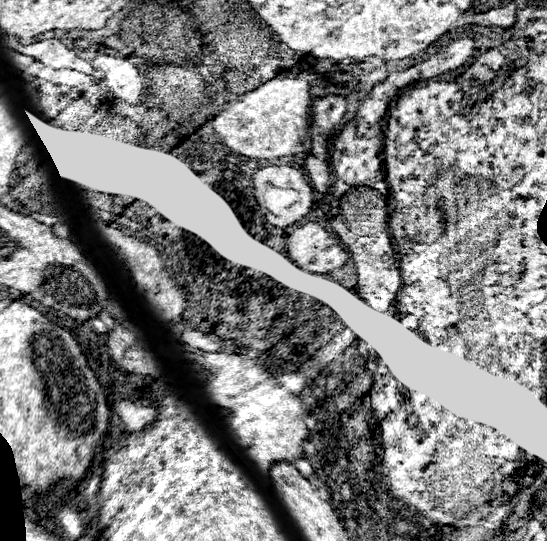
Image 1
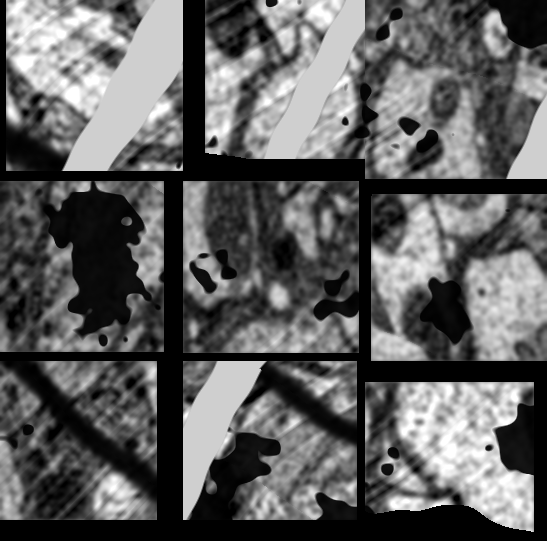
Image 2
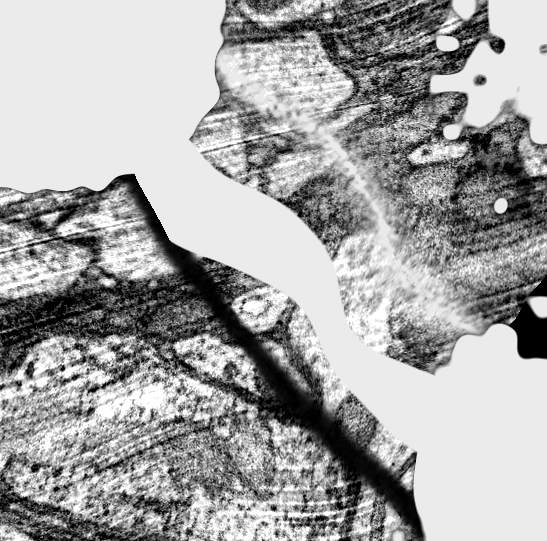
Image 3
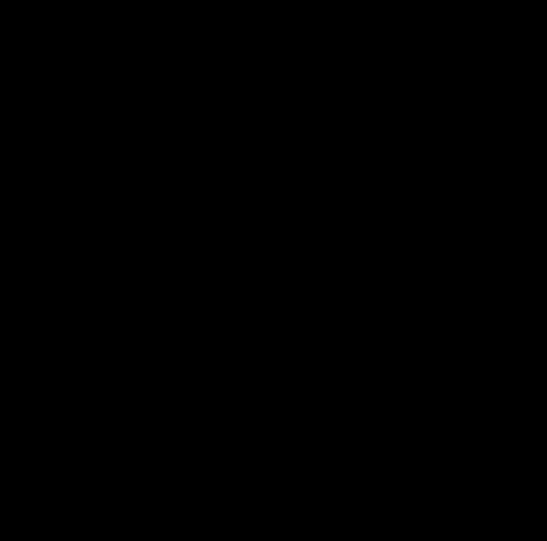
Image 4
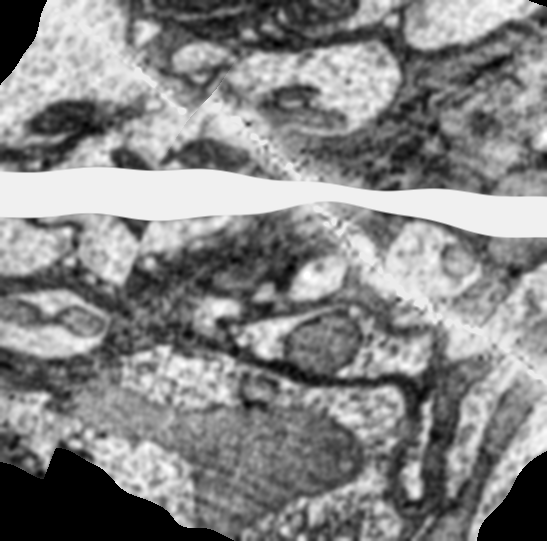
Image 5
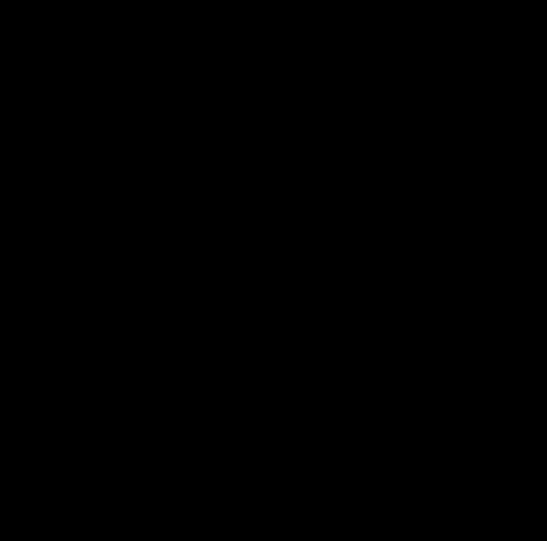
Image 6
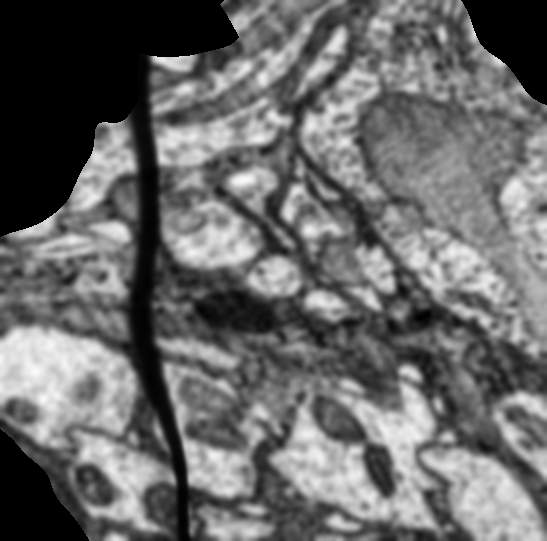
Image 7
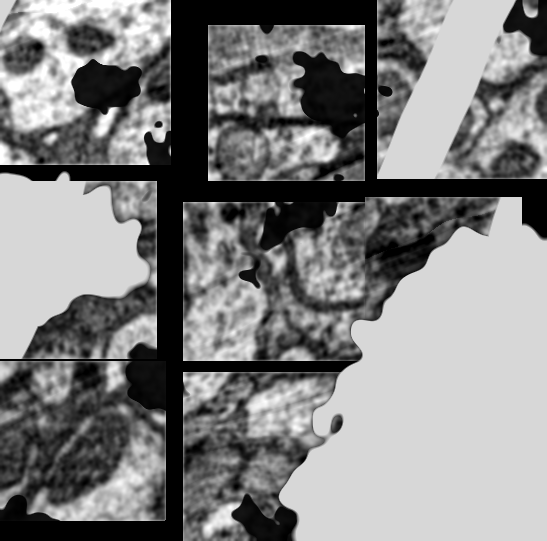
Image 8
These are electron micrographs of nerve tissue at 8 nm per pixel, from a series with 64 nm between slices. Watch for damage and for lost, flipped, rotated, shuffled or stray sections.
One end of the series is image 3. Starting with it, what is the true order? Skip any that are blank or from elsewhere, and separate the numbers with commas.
3, 1, 8, 2, 7, 5

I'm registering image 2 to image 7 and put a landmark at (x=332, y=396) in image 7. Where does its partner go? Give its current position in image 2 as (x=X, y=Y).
(x=461, y=96)

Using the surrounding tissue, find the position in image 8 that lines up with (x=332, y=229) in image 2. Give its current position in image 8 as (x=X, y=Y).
(x=53, y=159)

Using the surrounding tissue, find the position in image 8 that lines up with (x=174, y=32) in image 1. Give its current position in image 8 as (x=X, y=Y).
(x=200, y=470)

